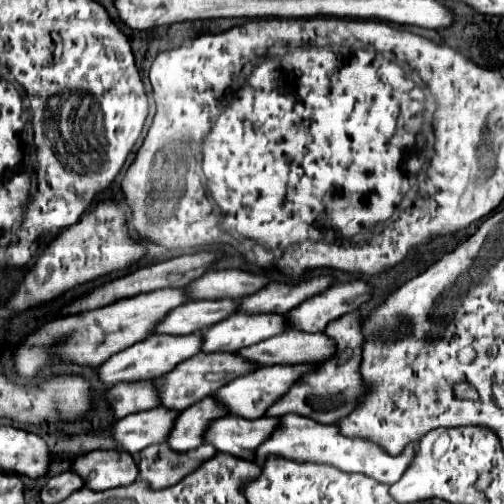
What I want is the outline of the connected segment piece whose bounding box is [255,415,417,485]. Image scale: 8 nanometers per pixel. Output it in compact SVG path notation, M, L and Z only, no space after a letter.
M285 415L285 417L281 417L281 427L273 433L273 437L257 449L255 463L263 465L269 455L279 455L279 457L293 459L293 461L329 463L333 467L339 467L341 471L365 473L365 475L377 479L379 483L391 485L397 479L401 479L401 475L407 471L407 467L411 465L411 459L415 457L415 449L417 449L417 441L409 443L405 447L405 451L401 451L397 457L393 457L383 447L373 443L371 439L343 435L337 425L323 425L323 423L317 423L317 421L313 421L309 417L301 417L301 415Z

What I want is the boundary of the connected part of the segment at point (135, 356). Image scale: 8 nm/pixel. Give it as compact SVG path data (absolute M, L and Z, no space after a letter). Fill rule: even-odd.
M165 333L163 335L151 335L145 341L135 343L127 349L115 353L111 359L107 359L99 369L99 377L107 385L115 385L115 383L121 383L121 381L159 379L159 377L167 375L173 367L177 367L177 363L201 353L201 343L203 343L203 337L199 333L191 333L191 335L165 335Z

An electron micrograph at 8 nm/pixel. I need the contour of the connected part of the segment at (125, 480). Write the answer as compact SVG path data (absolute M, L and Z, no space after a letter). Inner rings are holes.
M97 449L75 459L73 471L85 479L85 487L105 491L111 487L131 485L137 479L137 461L127 451Z

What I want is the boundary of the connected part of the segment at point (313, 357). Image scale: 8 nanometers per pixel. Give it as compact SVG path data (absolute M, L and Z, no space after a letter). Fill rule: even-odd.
M289 329L285 335L275 335L237 351L239 355L259 363L259 365L279 365L279 363L301 363L301 361L327 361L337 353L337 343L323 333L305 333Z

